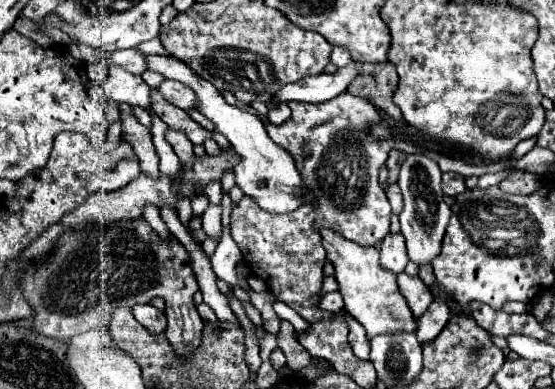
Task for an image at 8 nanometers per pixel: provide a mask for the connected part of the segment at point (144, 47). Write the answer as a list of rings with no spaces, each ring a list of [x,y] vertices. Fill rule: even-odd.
[[[156,37],[156,39],[150,39],[150,41],[144,41],[144,43],[138,45],[136,49],[140,49],[144,55],[146,55],[146,53],[162,53],[162,55],[166,55],[166,51],[164,51],[164,47],[162,47],[162,43],[160,43],[158,37]]]

